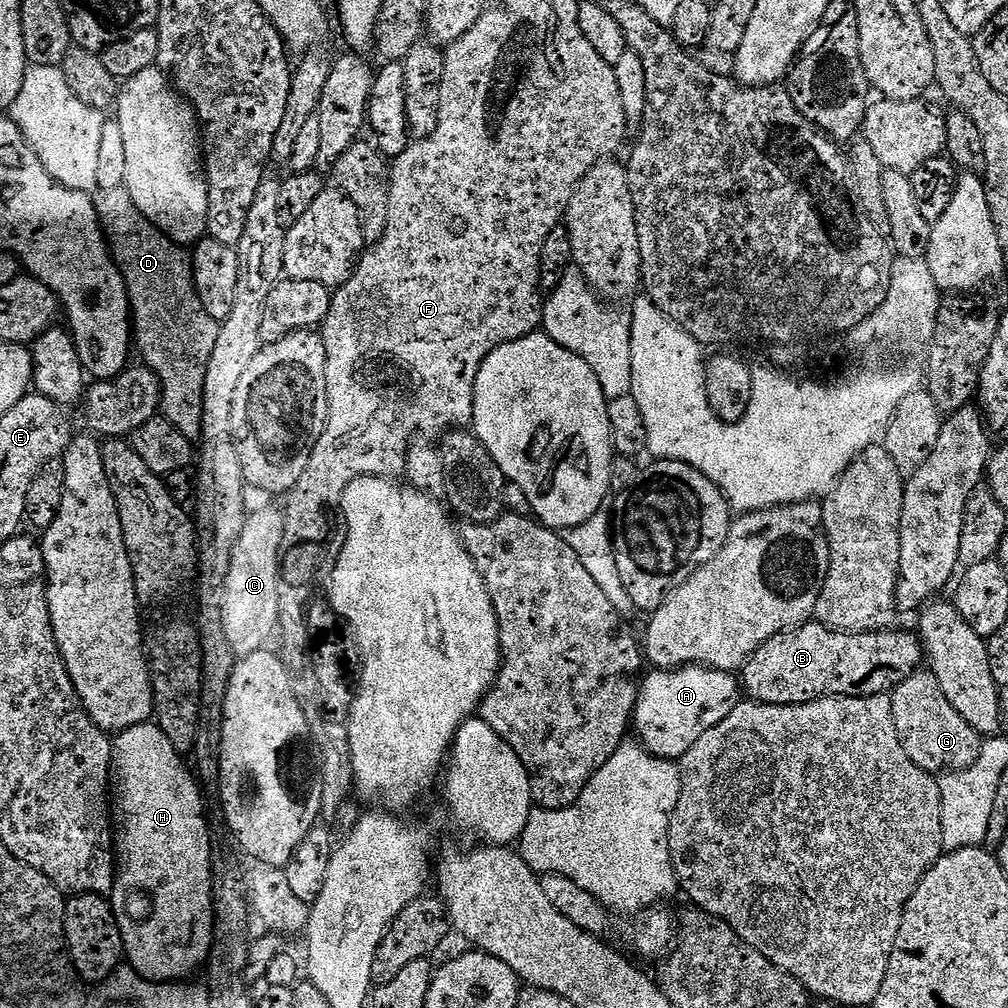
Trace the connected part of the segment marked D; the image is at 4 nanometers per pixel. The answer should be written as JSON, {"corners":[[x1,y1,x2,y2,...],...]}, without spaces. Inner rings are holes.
{"corners":[[115,188,109,192,100,192,95,197,96,213,100,216,100,227,110,245,112,259,128,287,130,316,134,321,134,344,140,347,144,355,143,363,156,373,160,382,160,407,163,419,169,420,184,436,199,437,200,419,202,418,202,396,204,395,204,378,210,354,214,354,214,342,218,342,218,321,210,318,202,306,192,285,190,260,184,256,179,247,173,244,160,229,154,227,134,206,128,189]]}

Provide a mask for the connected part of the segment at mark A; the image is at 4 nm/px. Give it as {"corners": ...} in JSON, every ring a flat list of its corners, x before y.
{"corners":[[704,665,655,669,649,673,646,680,641,681,636,696,634,732,639,736,639,743,652,756,664,760,679,761,702,734,726,718,737,703,737,694,740,694,740,684,733,673,718,672]]}

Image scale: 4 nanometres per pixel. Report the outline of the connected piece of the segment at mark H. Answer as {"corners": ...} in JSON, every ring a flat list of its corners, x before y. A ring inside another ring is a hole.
{"corners":[[156,722,127,728,115,737,112,746,110,772,114,777,114,848,118,853,118,874,138,878,140,892,110,903,124,939,127,963,153,982,188,978,184,976,190,975,200,963,201,967,212,949,212,840,208,837,201,785,180,760,183,760,181,753,170,744]]}

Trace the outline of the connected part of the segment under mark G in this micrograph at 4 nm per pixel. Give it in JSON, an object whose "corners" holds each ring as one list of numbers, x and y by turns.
{"corners":[[926,668,917,669,910,678,906,678,897,688,892,689,892,717,902,750,906,750,908,760,914,762,924,772,938,774,968,768,977,760,982,743,979,733,950,705,949,699,942,693,938,680]]}

